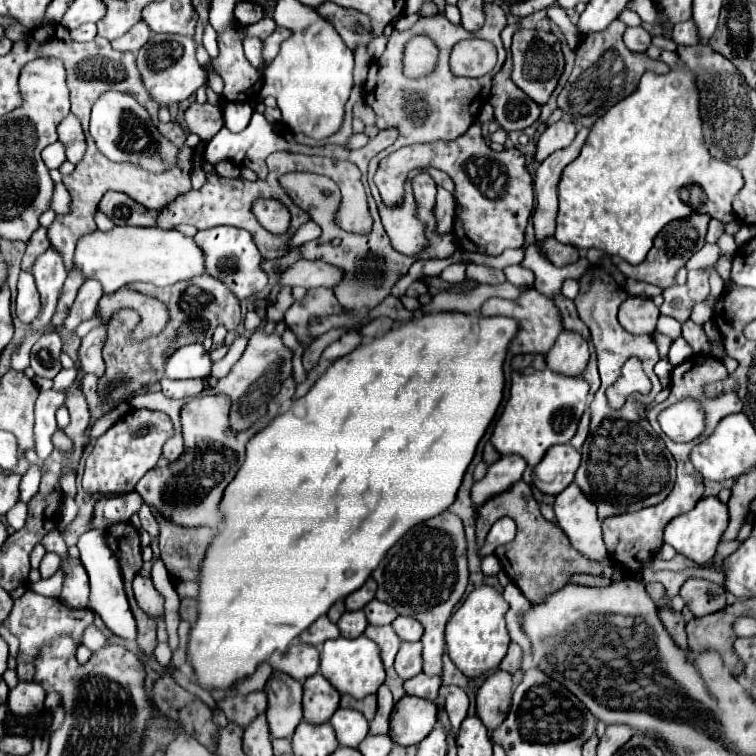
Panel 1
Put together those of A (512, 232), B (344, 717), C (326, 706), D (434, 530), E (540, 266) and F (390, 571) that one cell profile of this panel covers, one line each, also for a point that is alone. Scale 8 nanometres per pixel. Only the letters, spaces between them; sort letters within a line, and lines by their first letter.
A
B
C
D F
E

